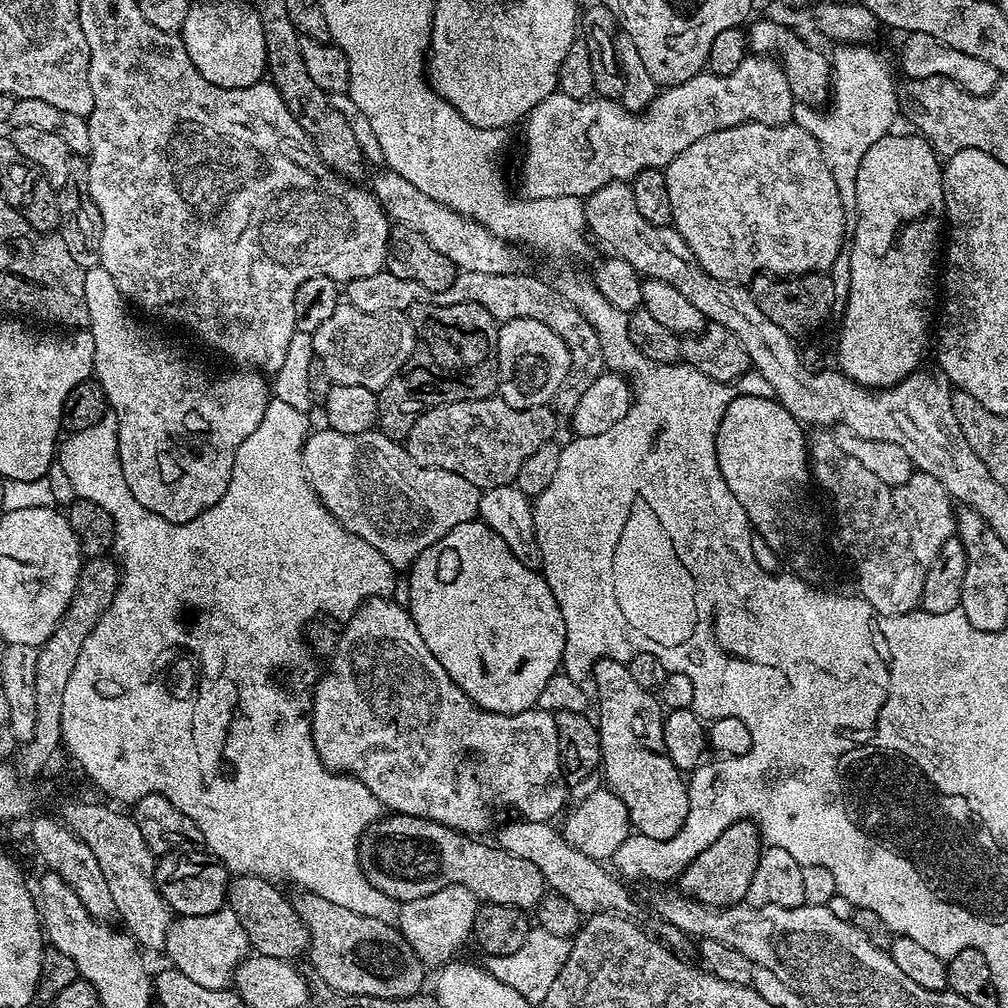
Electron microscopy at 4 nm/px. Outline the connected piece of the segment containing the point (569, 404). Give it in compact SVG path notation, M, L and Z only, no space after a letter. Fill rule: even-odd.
M382 271L370 274L370 278L354 278L347 281L346 300L358 310L366 310L366 314L379 312L407 313L414 302L426 302L438 306L454 306L455 304L477 304L486 310L498 322L530 318L534 322L542 322L542 326L550 326L562 342L570 350L570 370L566 378L562 378L562 386L558 386L558 394L553 398L551 407L557 417L570 418L582 394L604 372L604 359L602 358L602 342L598 342L598 334L590 322L564 297L563 291L551 288L544 280L536 276L524 276L523 271L514 274L474 274L473 272L460 272L449 288L441 292L426 290L426 286L418 286L418 282L410 282L406 278L398 278L398 274Z

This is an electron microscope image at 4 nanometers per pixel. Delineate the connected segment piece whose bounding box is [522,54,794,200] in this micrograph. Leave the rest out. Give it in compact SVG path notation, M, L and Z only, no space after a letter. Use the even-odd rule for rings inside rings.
M750 54L738 66L725 76L716 76L707 70L699 72L690 82L664 88L649 108L643 112L626 110L623 104L615 100L589 98L579 100L570 98L570 94L551 92L523 121L524 128L524 192L529 200L538 198L562 198L579 196L587 198L611 180L630 182L642 170L651 168L665 169L669 162L678 158L686 146L714 134L718 130L733 128L739 124L765 124L778 126L792 120L794 99L790 84L787 82L783 66L775 59L764 54Z

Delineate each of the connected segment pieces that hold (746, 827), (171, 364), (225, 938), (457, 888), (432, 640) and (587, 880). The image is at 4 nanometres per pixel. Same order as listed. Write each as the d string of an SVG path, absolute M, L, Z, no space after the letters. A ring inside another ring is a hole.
M739 820L724 830L724 833L694 862L686 866L684 873L678 878L678 888L683 895L692 900L707 904L710 908L729 908L747 901L750 890L750 878L754 878L754 870L758 870L762 841L760 830L753 820Z
M104 268L87 269L84 285L88 328L94 338L92 371L116 418L118 454L126 486L130 486L130 494L134 494L146 510L175 524L190 522L198 518L198 514L210 510L210 506L226 494L238 446L258 430L258 422L262 422L262 414L266 414L269 381L256 370L232 370L236 372L211 376L206 369L191 364L174 345L156 344L151 330L140 324L141 317L133 311Z
M223 907L205 916L181 916L173 919L168 927L168 937L163 951L168 952L171 967L186 974L193 982L210 990L227 989L233 983L240 961L249 955L250 945L238 914L230 907Z
M451 884L434 894L426 894L426 898L403 901L398 908L398 927L424 965L443 966L464 943L472 940L477 907L476 896L464 884Z
M479 518L470 522L462 522L462 526L454 526L454 530L450 530L450 534L438 538L438 542L434 542L434 546L426 546L426 550L422 550L422 554L418 554L418 558L410 566L408 574L408 600L406 599L408 612L414 618L414 626L418 626L418 634L422 634L422 642L426 642L426 646L430 646L430 654L434 654L434 658L438 658L438 662L442 662L442 670L446 670L446 674L450 674L453 682L478 707L491 712L518 714L528 708L535 708L538 694L542 694L546 682L550 682L550 678L555 672L561 671L564 647L566 646L566 622L562 622L562 610L558 610L558 602L554 598L550 586L544 581L543 575L537 569L522 566L522 562L518 562L518 558L514 558L510 546L506 546L506 542L502 542L502 538L498 538L498 534L494 534L494 530L490 530L490 526L486 526L484 521Z
M516 818L513 821L513 824L506 825L497 834L495 843L518 858L526 858L526 862L534 862L534 866L542 870L545 885L555 895L566 898L573 906L578 906L581 914L597 912L632 914L636 904L628 893L626 888L628 886L623 879L613 875L601 861L590 858L582 854L582 850L570 846L570 842L564 839L557 829L555 832L551 828L553 826L551 823L523 818Z

